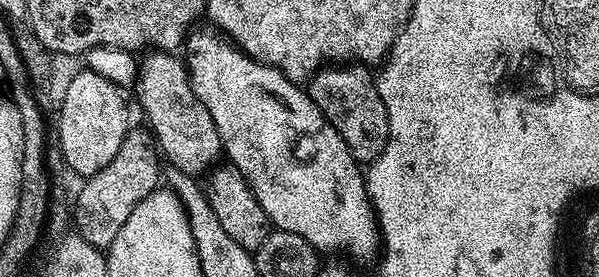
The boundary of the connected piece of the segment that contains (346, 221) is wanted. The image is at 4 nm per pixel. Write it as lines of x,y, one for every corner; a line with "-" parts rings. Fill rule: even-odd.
194,30
183,44
183,51
189,54
189,59
187,58
189,80
193,86
195,97
199,97
199,101
207,109
207,113
211,113
211,121
215,121
215,129
219,129
221,145
227,159
229,155
228,162
241,170
241,176
249,182
249,187
255,193
259,205
263,205
263,213
267,213
270,224
279,231
299,233
299,237
306,239
319,253
325,253
325,251
346,251
353,259
369,259
373,254
374,258
379,251
377,214
374,213
373,205
369,202
369,194
365,188
365,177
362,168
359,166
357,159
351,157
351,149
347,149
343,137
339,137
339,133
327,121
327,117
323,117
321,110
311,101
308,90
301,88
300,91
297,88
300,86
294,80
287,78
279,69
251,58
236,43
222,37
216,30
208,30

